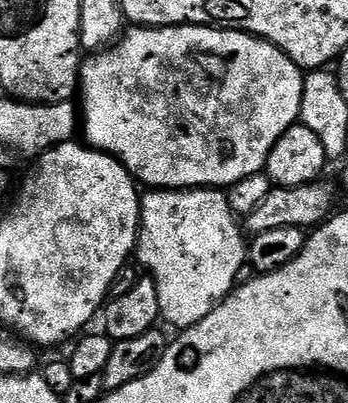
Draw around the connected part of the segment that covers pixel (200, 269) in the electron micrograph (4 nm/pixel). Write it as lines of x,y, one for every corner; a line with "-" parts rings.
268,173
247,176
239,180
226,193
221,188
198,188
196,190
159,190
148,191
141,199
141,228
137,236
135,258
146,266
148,277
153,279
159,292
161,318
169,321
176,328
199,324
211,316
214,308
232,294
242,277
241,269
247,266
247,238
243,233
242,223
237,222
233,210
240,216
248,216
263,204
269,194
271,183

